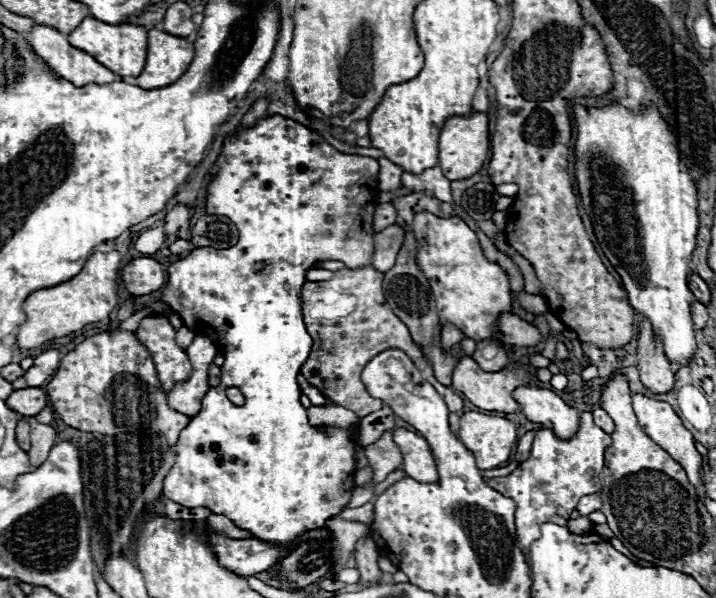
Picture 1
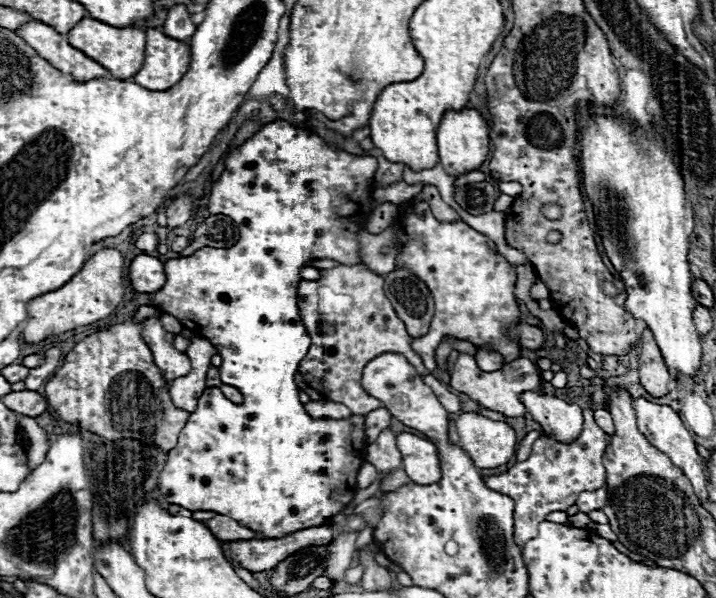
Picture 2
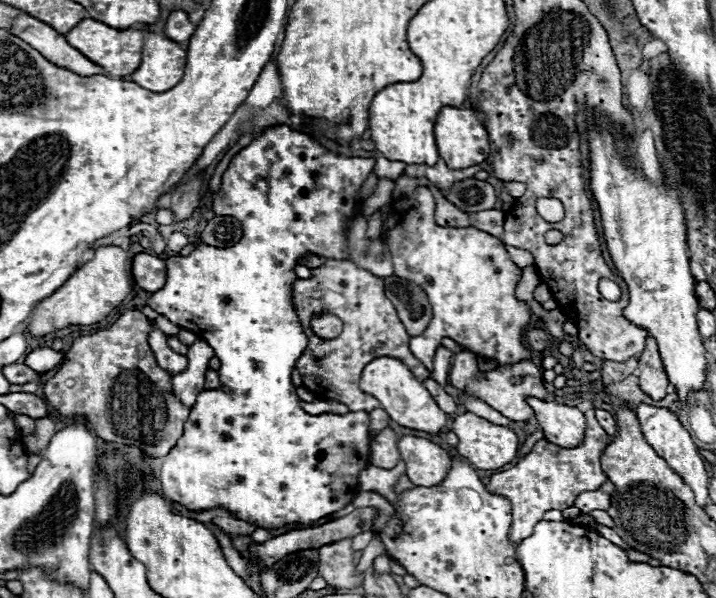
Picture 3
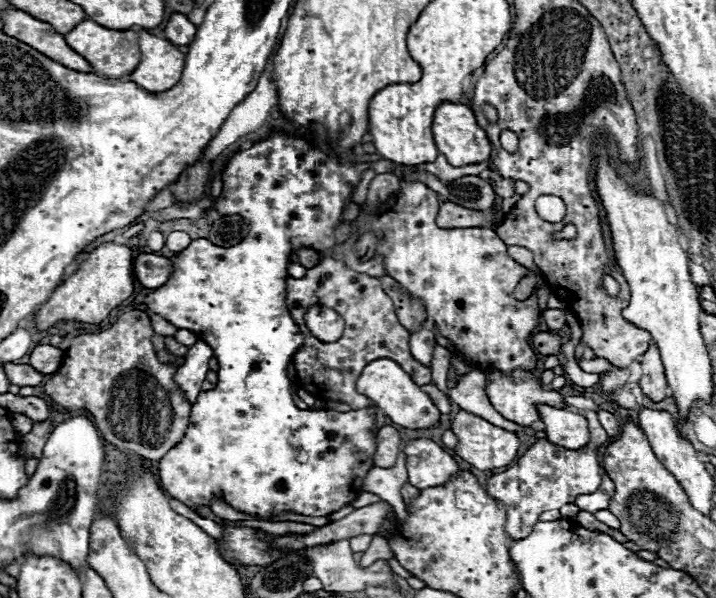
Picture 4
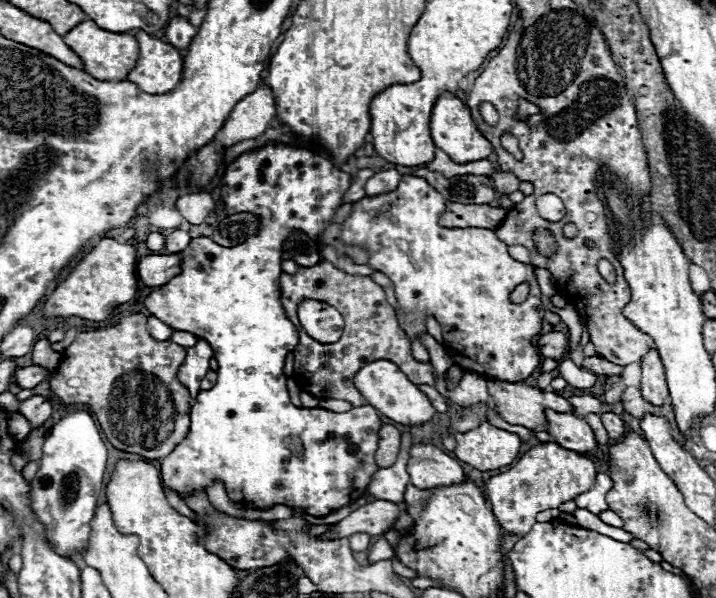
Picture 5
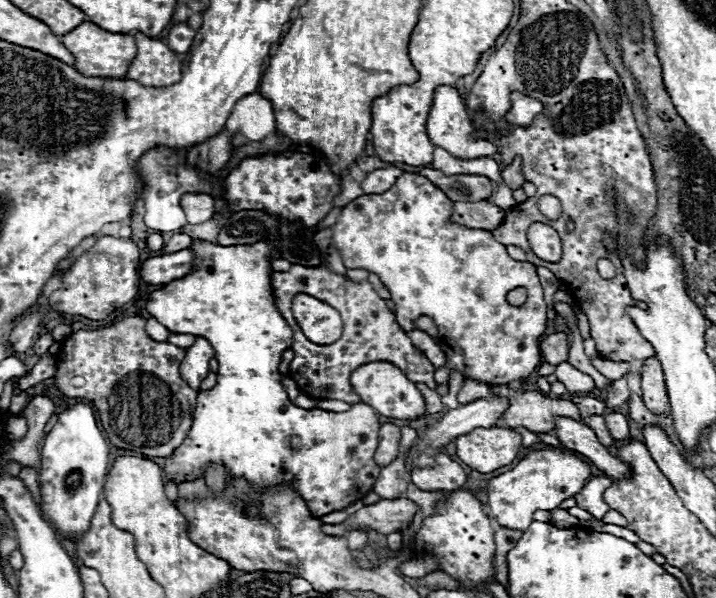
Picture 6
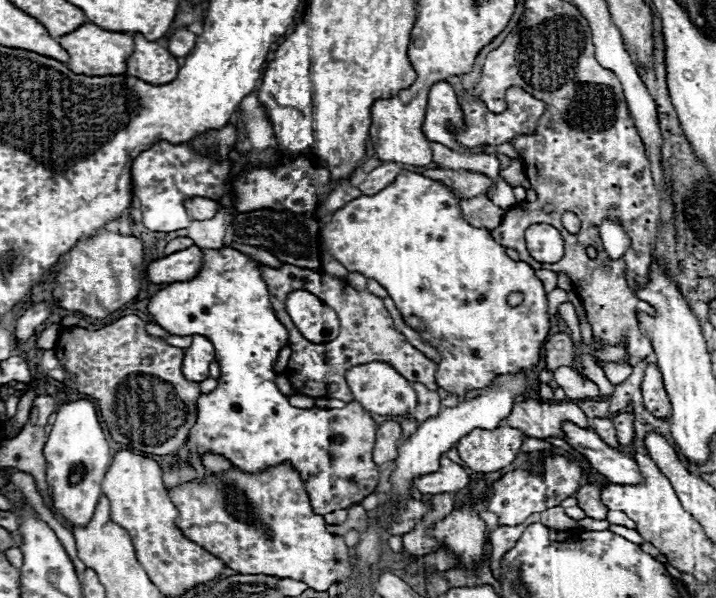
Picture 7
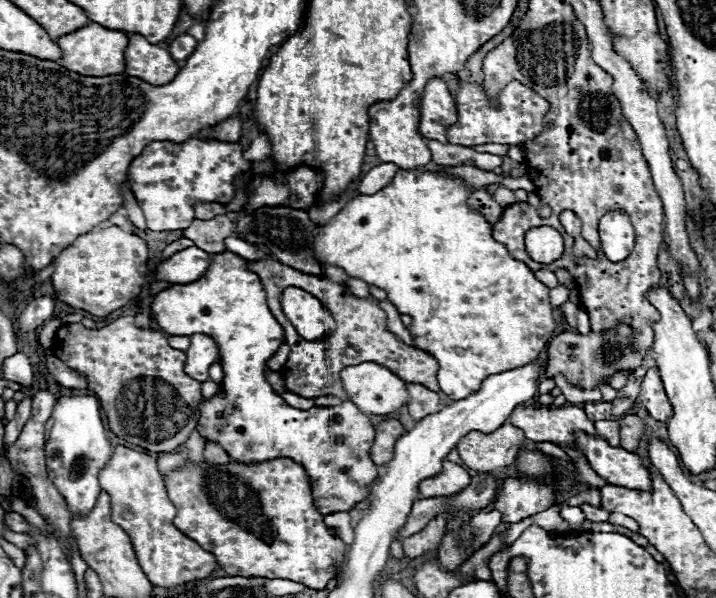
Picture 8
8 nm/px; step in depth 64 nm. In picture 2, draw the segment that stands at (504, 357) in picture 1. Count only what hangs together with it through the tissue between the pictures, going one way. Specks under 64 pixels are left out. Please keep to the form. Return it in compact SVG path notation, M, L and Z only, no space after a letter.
M480 348L476 354L476 360L484 372L494 372L494 370L500 370L504 366L504 358L498 352L488 350L488 348Z

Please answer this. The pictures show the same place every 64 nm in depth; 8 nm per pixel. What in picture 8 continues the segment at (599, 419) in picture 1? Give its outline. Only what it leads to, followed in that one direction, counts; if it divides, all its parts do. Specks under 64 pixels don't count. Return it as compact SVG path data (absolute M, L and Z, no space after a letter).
M624 414L620 420L620 440L622 440L622 448L634 452L638 448L640 442L640 434L642 434L642 422L636 414Z

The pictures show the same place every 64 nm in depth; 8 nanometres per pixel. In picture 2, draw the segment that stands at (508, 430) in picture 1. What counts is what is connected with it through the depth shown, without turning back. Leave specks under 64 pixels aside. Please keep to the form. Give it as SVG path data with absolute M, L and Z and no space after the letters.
M464 412L456 418L456 428L460 434L458 446L470 454L476 468L498 468L514 456L516 434L506 422Z

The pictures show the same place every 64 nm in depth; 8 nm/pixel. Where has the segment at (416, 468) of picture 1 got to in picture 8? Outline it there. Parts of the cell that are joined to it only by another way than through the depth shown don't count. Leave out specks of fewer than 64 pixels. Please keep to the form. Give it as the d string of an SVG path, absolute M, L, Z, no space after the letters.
M444 460L442 472L438 476L422 480L418 490L420 490L422 498L452 496L452 494L458 494L460 490L464 490L468 484L470 484L470 474L462 466L458 466L450 460Z

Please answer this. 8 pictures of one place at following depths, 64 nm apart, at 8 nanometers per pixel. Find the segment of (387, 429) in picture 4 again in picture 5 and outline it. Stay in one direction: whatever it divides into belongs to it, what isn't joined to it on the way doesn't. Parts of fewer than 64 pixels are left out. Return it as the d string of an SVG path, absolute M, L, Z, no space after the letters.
M384 424L380 428L380 440L378 440L378 452L376 452L376 464L380 468L388 468L396 462L400 450L400 430Z

